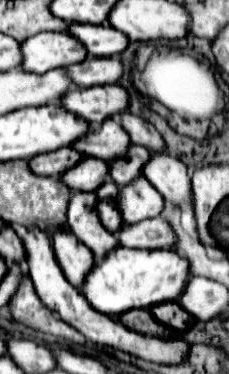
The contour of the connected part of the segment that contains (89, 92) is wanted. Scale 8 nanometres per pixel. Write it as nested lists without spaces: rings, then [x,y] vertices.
[[[119,84],[71,88],[61,98],[61,106],[67,112],[83,118],[91,126],[101,124],[101,120],[105,120],[105,116],[117,116],[117,112],[127,108],[127,104],[129,104],[127,92]]]

